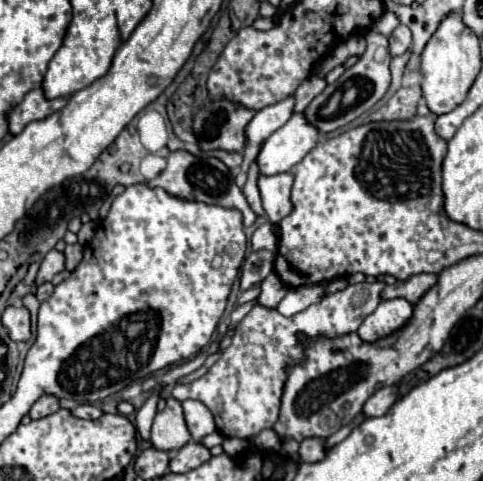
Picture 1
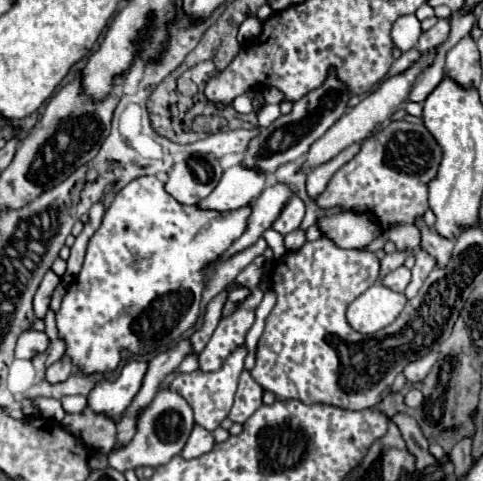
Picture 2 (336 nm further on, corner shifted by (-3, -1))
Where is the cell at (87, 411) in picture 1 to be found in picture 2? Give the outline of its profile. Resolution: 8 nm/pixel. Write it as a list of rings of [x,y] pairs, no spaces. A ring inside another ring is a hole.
[[[35,398],[35,404],[39,406],[43,418],[47,418],[51,422],[61,422],[67,416],[61,402],[55,400],[55,398]]]

